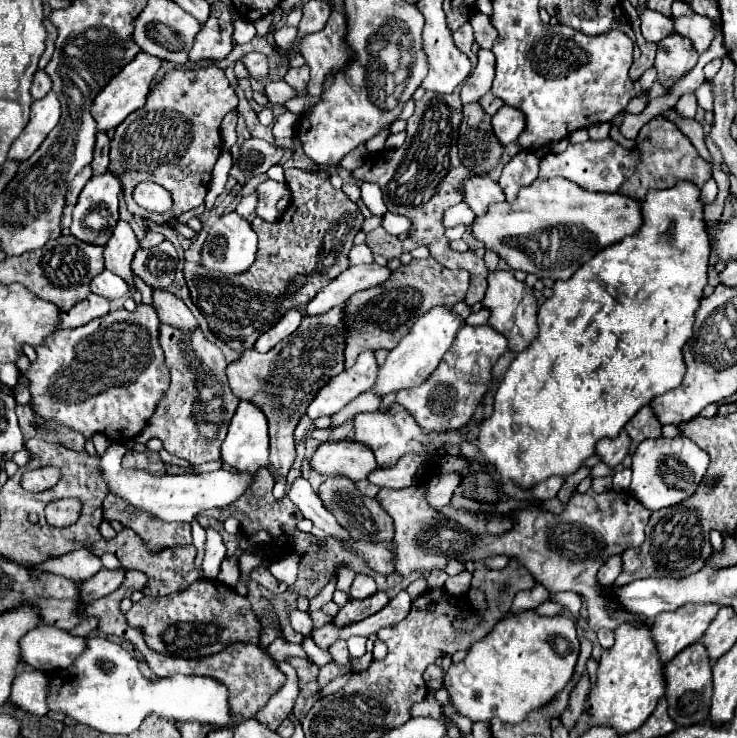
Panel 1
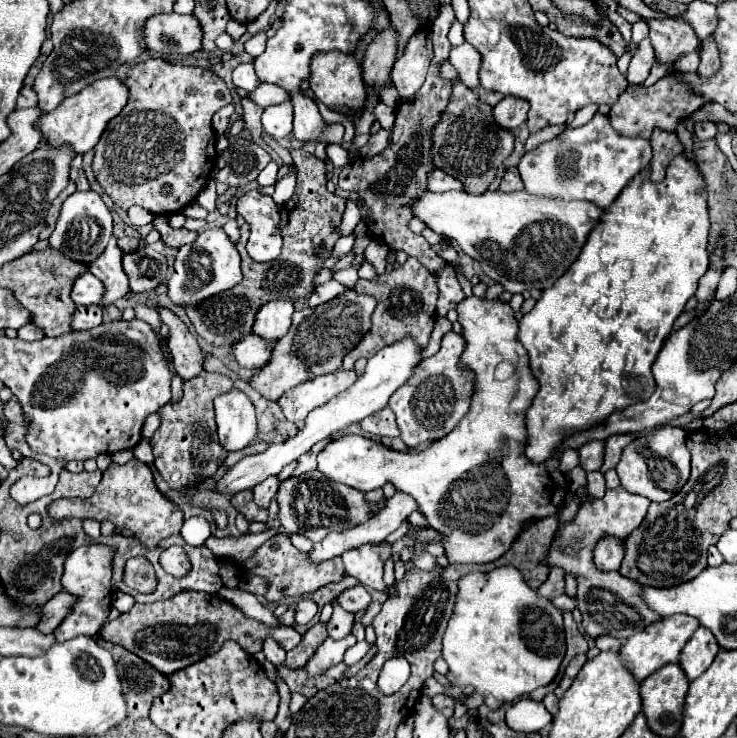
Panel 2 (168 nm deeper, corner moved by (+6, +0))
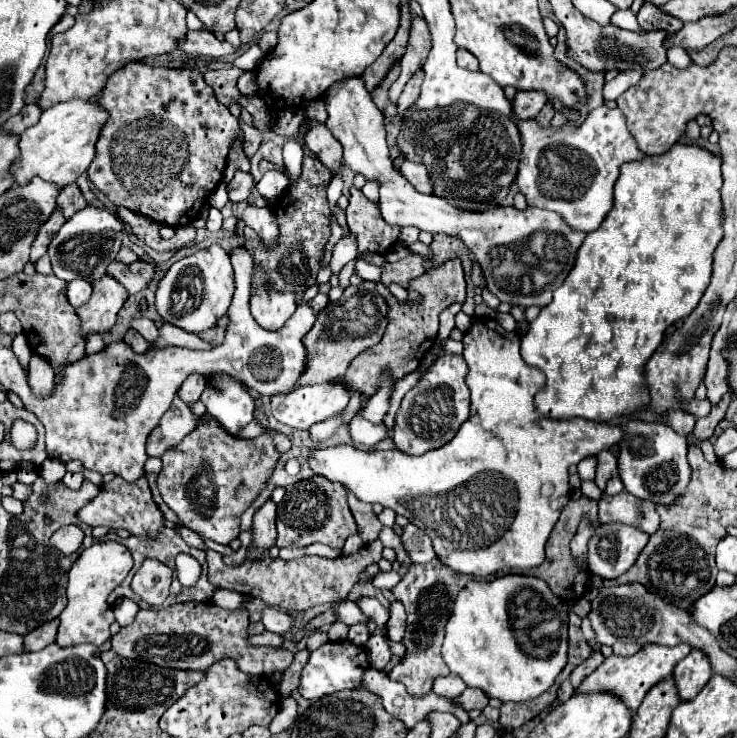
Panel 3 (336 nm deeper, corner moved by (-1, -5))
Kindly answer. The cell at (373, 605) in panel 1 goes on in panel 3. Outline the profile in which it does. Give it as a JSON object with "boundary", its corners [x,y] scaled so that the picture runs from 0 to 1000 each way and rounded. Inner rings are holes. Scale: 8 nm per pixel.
{"boundary":[[[417,879],[400,885],[398,898],[389,904],[389,909],[384,912],[381,925],[376,928],[376,936],[379,936],[381,947],[389,947],[389,944],[403,934],[403,928],[406,928],[406,912],[408,912],[411,901],[417,898],[417,890],[419,890],[419,882],[417,882]]]}

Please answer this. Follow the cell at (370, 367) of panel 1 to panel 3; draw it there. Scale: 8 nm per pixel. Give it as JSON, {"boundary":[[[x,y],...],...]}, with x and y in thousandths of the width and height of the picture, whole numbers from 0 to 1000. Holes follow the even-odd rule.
{"boundary":[[[452,519],[417,522],[398,533],[368,538],[368,560],[395,581],[419,581],[433,570],[460,562],[471,551],[474,535],[468,524]]]}

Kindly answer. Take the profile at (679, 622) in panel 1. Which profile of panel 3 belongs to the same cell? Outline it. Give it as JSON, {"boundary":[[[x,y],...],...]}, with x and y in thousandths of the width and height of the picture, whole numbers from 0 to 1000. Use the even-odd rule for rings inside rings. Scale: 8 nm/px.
{"boundary":[[[875,874],[867,885],[856,888],[856,890],[840,890],[840,888],[829,888],[824,890],[813,907],[807,912],[802,912],[796,920],[791,920],[791,925],[780,934],[780,939],[786,942],[796,942],[796,939],[829,939],[837,947],[843,947],[856,963],[862,963],[872,944],[878,942],[878,936],[891,928],[894,923],[900,923],[902,917],[908,917],[913,912],[913,904],[919,896],[924,896],[927,890],[932,890],[938,885],[938,879],[932,879],[932,874],[916,874],[916,877],[900,877],[900,874]]]}

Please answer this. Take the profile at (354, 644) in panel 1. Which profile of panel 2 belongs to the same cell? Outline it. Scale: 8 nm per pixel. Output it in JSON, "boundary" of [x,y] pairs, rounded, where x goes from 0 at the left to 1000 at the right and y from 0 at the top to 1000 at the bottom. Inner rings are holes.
{"boundary":[[[472,859],[469,864],[464,867],[450,867],[450,864],[442,864],[434,878],[429,881],[429,886],[418,894],[418,900],[412,902],[418,908],[418,916],[436,915],[445,902],[450,900],[459,900],[464,897],[464,889],[467,883],[483,873],[483,864],[480,859]]]}

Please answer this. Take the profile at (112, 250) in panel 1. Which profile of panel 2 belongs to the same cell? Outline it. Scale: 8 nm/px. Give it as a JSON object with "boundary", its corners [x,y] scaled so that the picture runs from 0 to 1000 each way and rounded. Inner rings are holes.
{"boundary":[[[152,320],[144,339],[122,358],[122,369],[128,374],[133,374],[144,388],[144,398],[141,398],[141,407],[136,409],[136,415],[152,412],[155,407],[171,401],[176,393],[174,377],[166,363],[166,347],[168,347],[168,341],[160,336],[160,322]]]}

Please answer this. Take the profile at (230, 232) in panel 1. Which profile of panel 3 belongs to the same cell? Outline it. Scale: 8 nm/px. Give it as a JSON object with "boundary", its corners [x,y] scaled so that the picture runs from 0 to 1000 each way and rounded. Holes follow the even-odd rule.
{"boundary":[[[286,332],[284,337],[273,337],[265,346],[232,359],[213,386],[210,419],[224,438],[232,438],[254,451],[273,451],[289,446],[308,424],[316,394],[319,386],[311,346],[297,332]]]}

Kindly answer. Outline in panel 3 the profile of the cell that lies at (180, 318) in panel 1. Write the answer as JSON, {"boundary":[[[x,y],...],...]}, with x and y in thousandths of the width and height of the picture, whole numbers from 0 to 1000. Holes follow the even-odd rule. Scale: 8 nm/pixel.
{"boundary":[[[259,508],[243,527],[243,538],[248,541],[248,546],[259,549],[265,543],[270,543],[273,533],[275,533],[275,522],[278,522],[278,511],[275,508]]]}

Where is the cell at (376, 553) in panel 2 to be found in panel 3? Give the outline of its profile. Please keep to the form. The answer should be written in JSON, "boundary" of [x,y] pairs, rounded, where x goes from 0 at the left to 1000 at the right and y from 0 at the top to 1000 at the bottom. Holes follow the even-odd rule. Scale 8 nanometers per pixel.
{"boundary":[[[536,814],[536,817],[531,817],[531,839],[528,839],[528,844],[525,844],[525,863],[531,866],[531,869],[547,869],[547,860],[550,860],[550,841],[552,841],[552,836],[550,836],[550,825],[547,825],[547,817],[544,814]]]}

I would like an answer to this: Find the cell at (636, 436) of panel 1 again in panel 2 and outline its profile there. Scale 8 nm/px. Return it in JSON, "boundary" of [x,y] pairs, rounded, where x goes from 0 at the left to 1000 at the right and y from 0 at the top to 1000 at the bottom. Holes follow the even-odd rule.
{"boundary":[[[830,588],[828,593],[822,593],[822,618],[820,618],[820,631],[814,634],[814,640],[825,640],[828,634],[836,634],[836,629],[844,621],[847,607],[860,593],[863,593],[863,588]]]}

